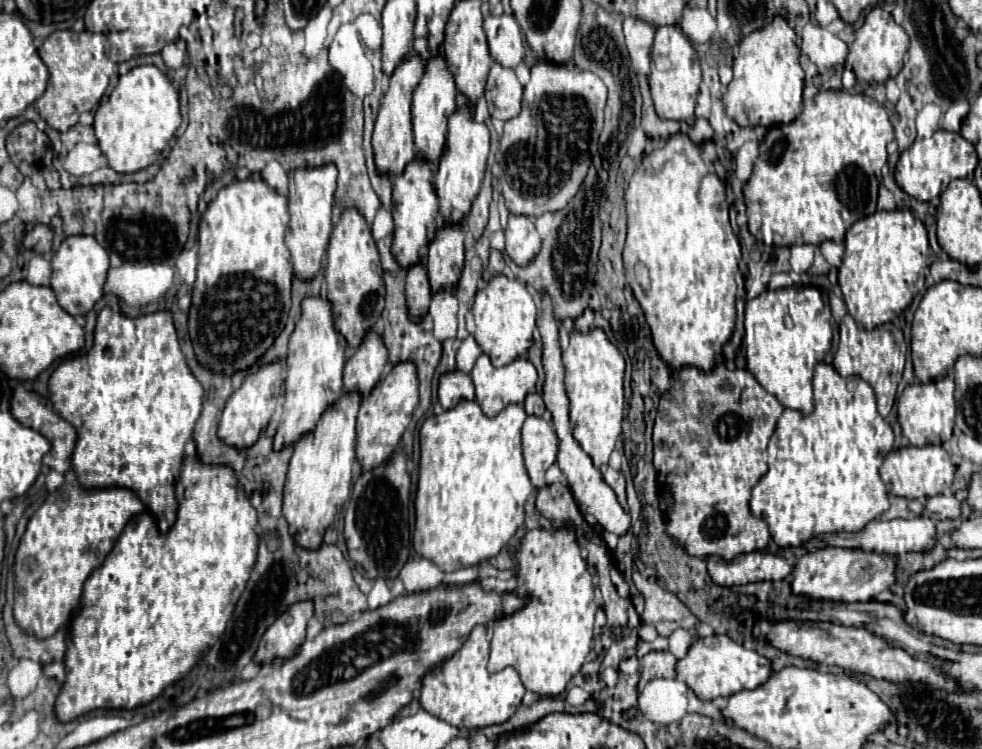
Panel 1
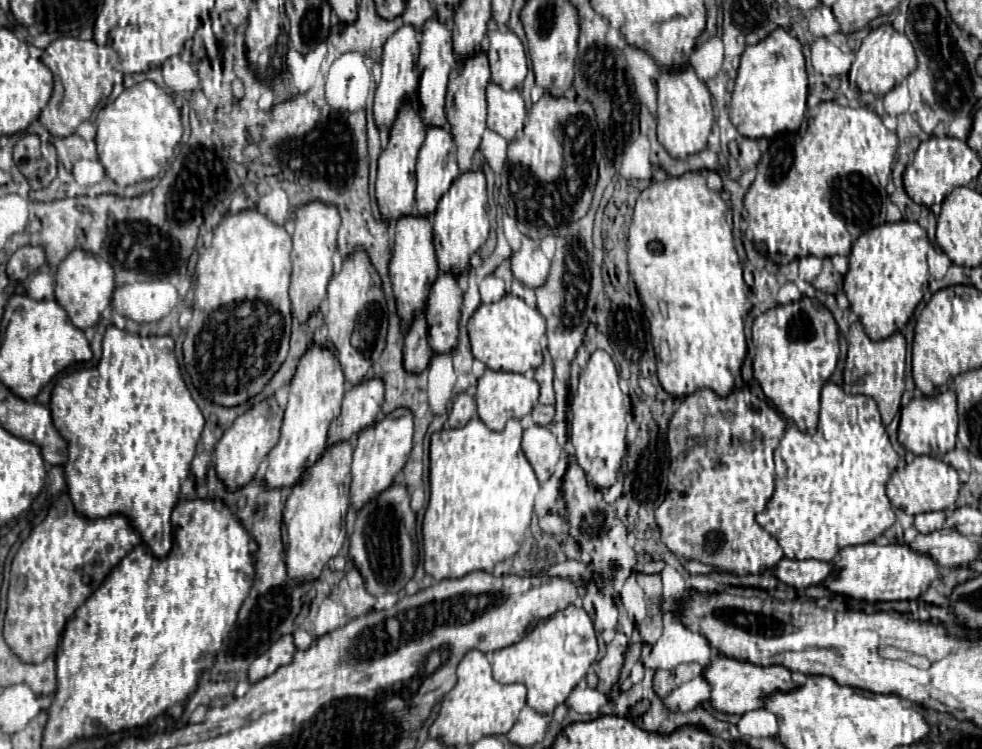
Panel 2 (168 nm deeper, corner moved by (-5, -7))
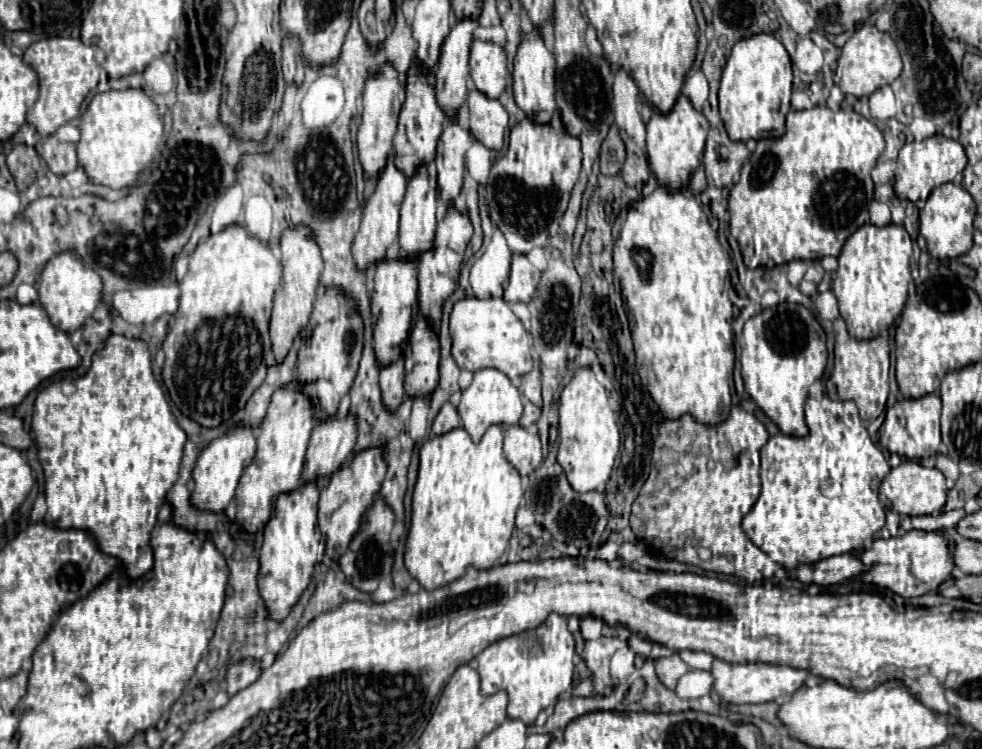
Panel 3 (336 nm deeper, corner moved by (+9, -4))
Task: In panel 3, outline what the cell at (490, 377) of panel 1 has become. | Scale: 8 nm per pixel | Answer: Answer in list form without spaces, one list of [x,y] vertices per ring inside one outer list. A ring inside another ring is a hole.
[[[480,369],[474,373],[474,381],[468,389],[462,391],[462,399],[458,405],[458,413],[464,429],[472,437],[472,441],[480,441],[490,425],[510,427],[516,425],[522,415],[522,397],[520,391],[510,383],[510,379],[498,369]]]

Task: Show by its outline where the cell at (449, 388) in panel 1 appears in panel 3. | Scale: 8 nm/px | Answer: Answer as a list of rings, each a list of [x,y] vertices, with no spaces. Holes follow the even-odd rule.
[[[444,403],[444,407],[440,409],[438,417],[432,423],[432,433],[434,435],[444,435],[444,433],[448,433],[448,431],[452,431],[456,427],[460,427],[458,411],[456,411],[456,407],[452,403]]]

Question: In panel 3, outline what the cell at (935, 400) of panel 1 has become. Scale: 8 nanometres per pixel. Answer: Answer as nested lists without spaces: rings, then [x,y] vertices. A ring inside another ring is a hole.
[[[936,393],[920,399],[904,399],[886,411],[886,419],[878,431],[878,443],[890,453],[898,453],[904,459],[924,459],[940,447],[940,397]]]

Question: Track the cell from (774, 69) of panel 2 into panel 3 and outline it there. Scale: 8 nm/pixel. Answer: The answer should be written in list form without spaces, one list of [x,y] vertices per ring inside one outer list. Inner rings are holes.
[[[752,35],[748,39],[738,41],[732,47],[718,89],[720,117],[732,141],[748,141],[750,137],[758,141],[762,137],[776,137],[760,133],[782,133],[786,116],[790,111],[791,95],[791,60],[784,45],[774,35]]]

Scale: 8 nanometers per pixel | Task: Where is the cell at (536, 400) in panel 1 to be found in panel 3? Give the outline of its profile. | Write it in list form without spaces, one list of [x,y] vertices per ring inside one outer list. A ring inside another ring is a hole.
[[[524,401],[524,413],[520,417],[520,425],[522,427],[530,427],[530,425],[534,425],[538,421],[538,417],[540,417],[540,409],[534,403]]]

